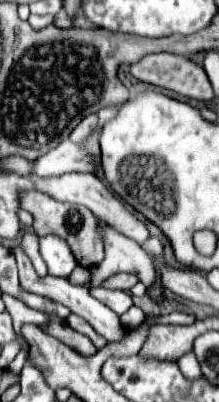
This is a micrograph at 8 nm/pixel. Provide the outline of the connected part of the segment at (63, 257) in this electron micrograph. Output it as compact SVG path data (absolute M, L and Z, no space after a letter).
M41 237L41 257L53 277L69 277L77 265L69 245L61 237Z

